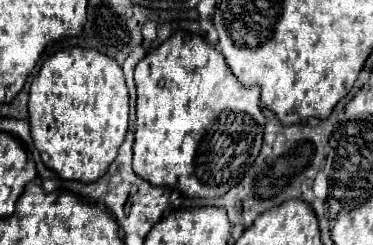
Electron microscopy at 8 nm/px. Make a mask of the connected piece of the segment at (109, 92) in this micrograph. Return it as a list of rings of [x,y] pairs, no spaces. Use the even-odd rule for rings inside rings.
[[[72,47],[58,51],[40,67],[38,77],[32,81],[28,113],[34,145],[48,169],[56,171],[62,179],[76,179],[84,183],[98,181],[106,173],[108,165],[116,159],[116,153],[124,143],[128,131],[130,95],[122,75],[122,67],[112,57],[96,49]]]

